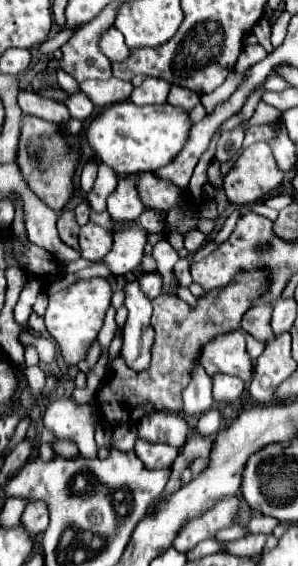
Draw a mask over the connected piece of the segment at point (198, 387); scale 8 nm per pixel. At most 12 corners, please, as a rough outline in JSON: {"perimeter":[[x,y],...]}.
{"perimeter":[[198,363],[182,391],[182,413],[212,409],[212,379]]}

